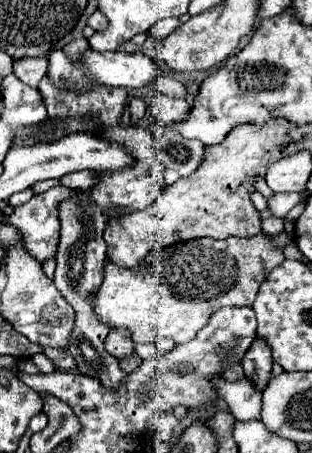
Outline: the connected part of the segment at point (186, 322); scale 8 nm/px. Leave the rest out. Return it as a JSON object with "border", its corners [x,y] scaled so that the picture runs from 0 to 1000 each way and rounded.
{"border":[[[849,517],[804,525],[625,525],[587,539],[554,539],[522,552],[490,552],[439,592],[388,592],[343,574],[337,618],[304,653],[304,689],[356,724],[401,720],[426,737],[426,755],[490,755],[497,742],[554,746],[561,755],[606,755],[676,702],[676,689],[708,675],[804,675],[830,627],[875,592],[913,574],[907,556],[881,547]]]}

